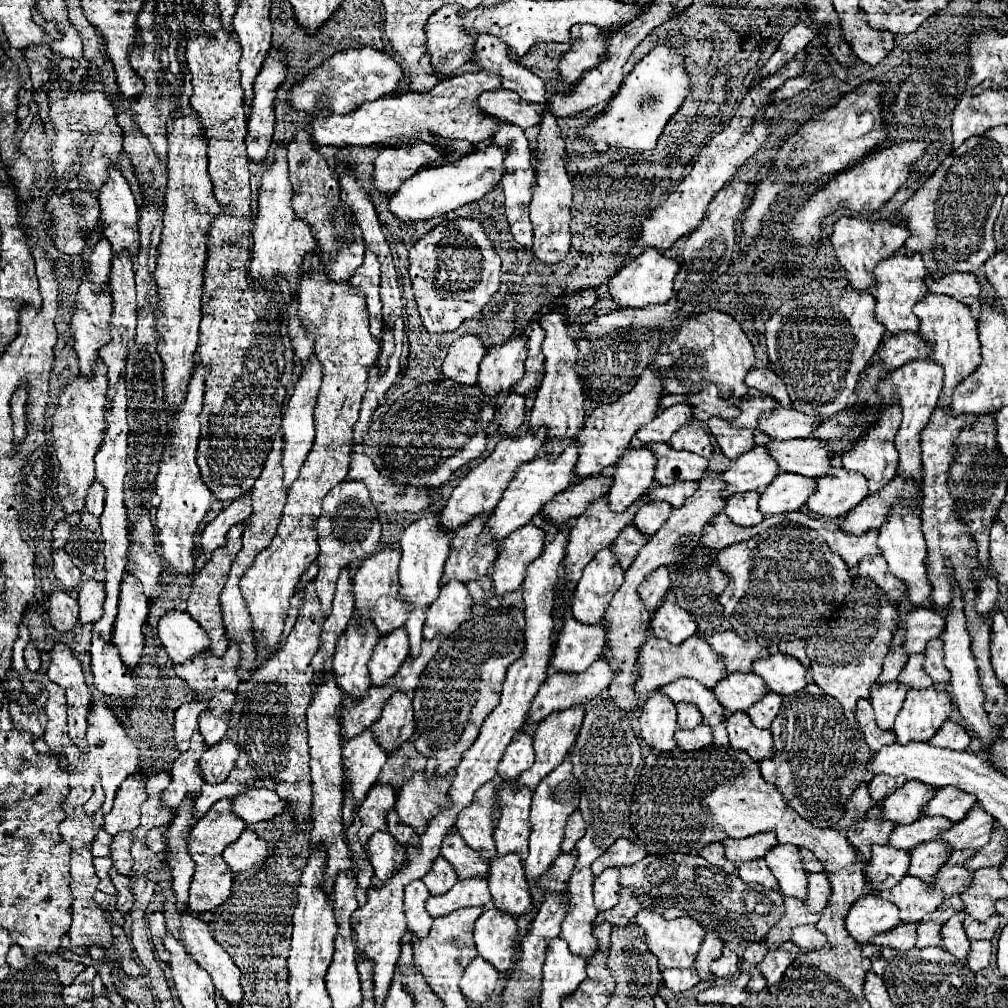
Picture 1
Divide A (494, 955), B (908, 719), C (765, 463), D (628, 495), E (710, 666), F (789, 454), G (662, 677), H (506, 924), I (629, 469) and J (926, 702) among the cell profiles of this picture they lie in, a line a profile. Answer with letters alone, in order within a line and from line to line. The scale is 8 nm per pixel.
A H
B J
C
D I
E G
F

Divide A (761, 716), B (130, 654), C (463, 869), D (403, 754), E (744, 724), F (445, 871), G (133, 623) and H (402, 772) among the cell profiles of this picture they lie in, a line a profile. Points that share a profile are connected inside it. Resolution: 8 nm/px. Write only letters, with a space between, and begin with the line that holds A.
A
B G
C
D H
E
F

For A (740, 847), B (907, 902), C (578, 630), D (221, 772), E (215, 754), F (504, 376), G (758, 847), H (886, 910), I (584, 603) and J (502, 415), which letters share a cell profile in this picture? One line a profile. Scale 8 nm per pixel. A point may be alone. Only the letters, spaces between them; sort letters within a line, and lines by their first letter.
A G
B
C
D E
F
H
I
J

